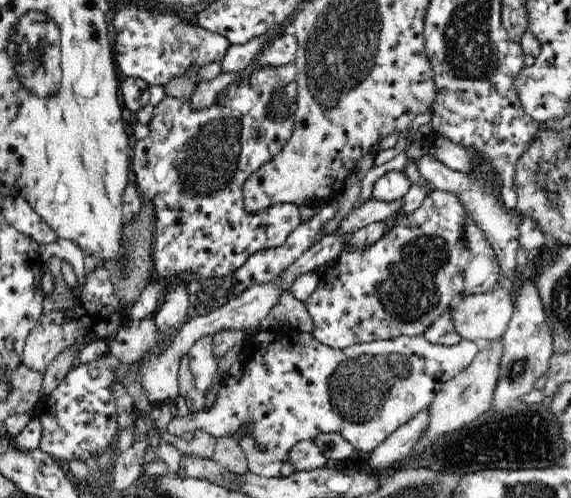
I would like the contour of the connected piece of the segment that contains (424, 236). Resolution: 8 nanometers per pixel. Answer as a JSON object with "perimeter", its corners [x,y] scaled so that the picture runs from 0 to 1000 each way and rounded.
{"perimeter":[[[751,388],[734,420],[688,436],[695,436],[688,456],[644,494],[620,500],[609,488],[615,474],[606,478],[583,536],[559,548],[562,558],[552,588],[532,604],[546,637],[546,673],[559,687],[604,701],[615,691],[741,673],[797,596],[856,588],[881,568],[863,496],[799,388]]]}

